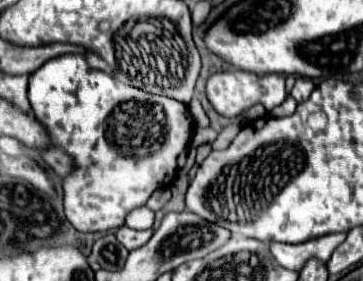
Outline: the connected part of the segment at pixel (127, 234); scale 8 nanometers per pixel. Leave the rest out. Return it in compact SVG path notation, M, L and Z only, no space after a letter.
M122 226L116 230L116 238L128 248L128 250L134 250L134 248L140 248L142 244L146 244L152 236L152 230L132 230L128 226Z

